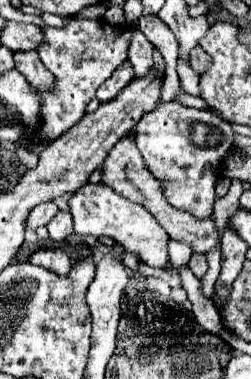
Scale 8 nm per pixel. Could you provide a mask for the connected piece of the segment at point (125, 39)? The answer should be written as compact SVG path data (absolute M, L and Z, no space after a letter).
M73 18L63 28L43 26L45 44L37 50L41 62L55 74L55 92L43 94L43 126L39 130L41 144L53 142L57 136L67 132L81 116L85 106L95 98L97 88L113 74L113 70L125 62L131 28L113 28L105 20L85 20Z

